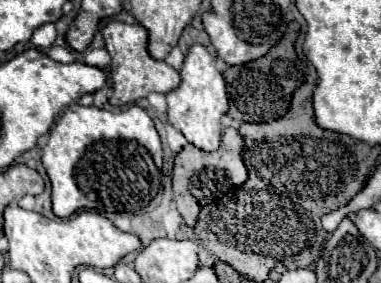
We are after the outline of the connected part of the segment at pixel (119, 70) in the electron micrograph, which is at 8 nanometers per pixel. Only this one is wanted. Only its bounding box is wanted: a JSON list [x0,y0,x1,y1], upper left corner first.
[103,21,179,106]

